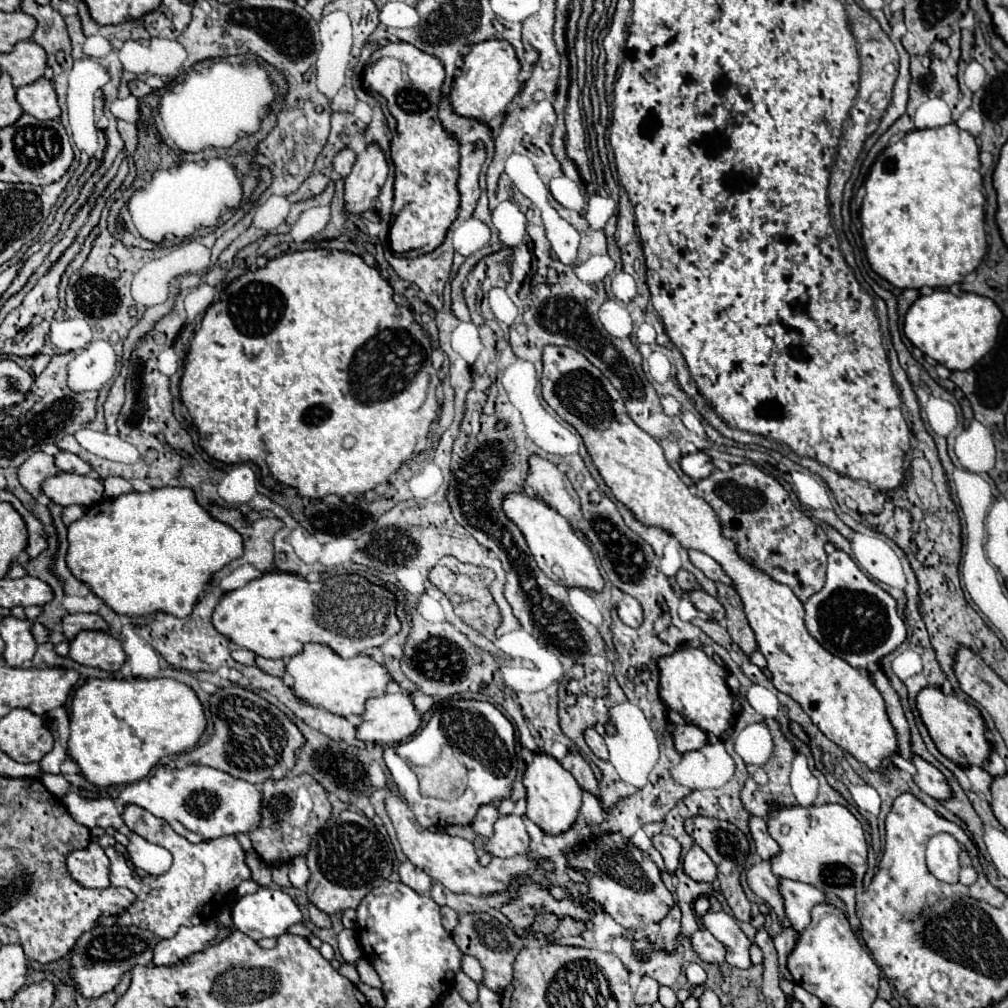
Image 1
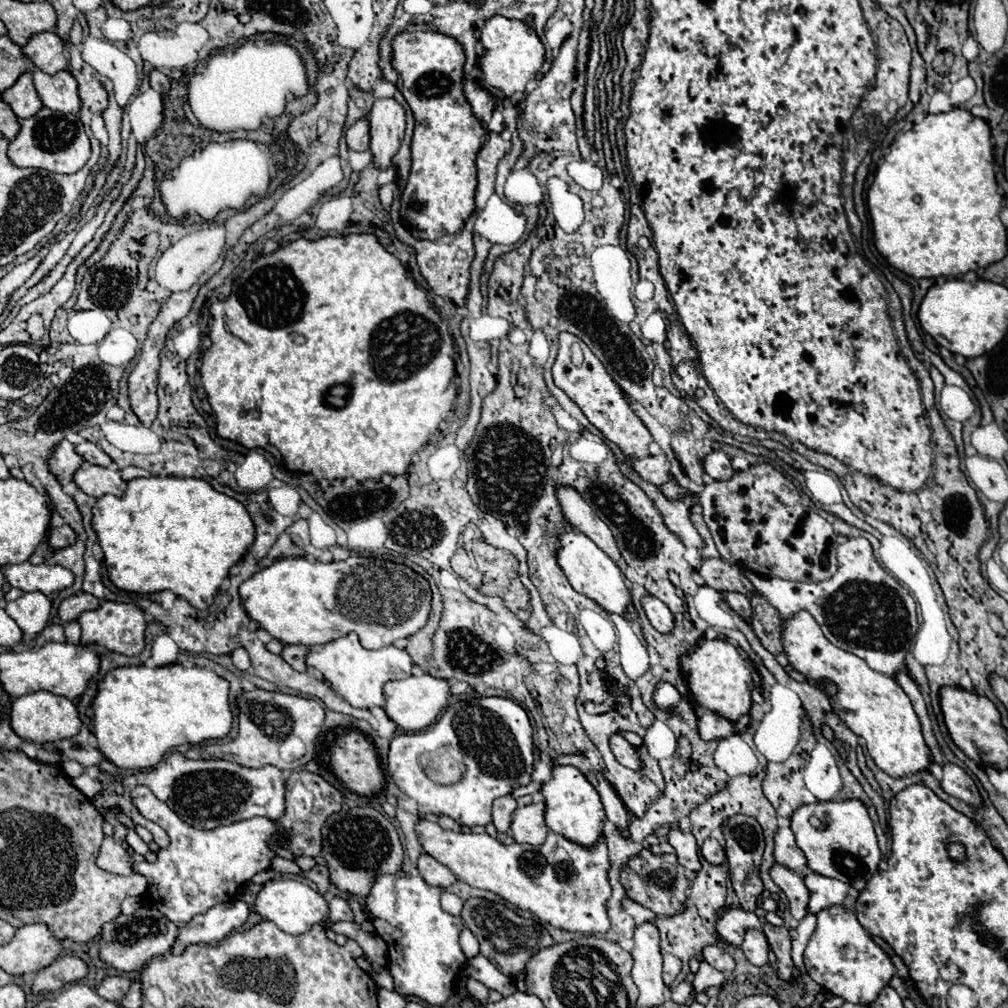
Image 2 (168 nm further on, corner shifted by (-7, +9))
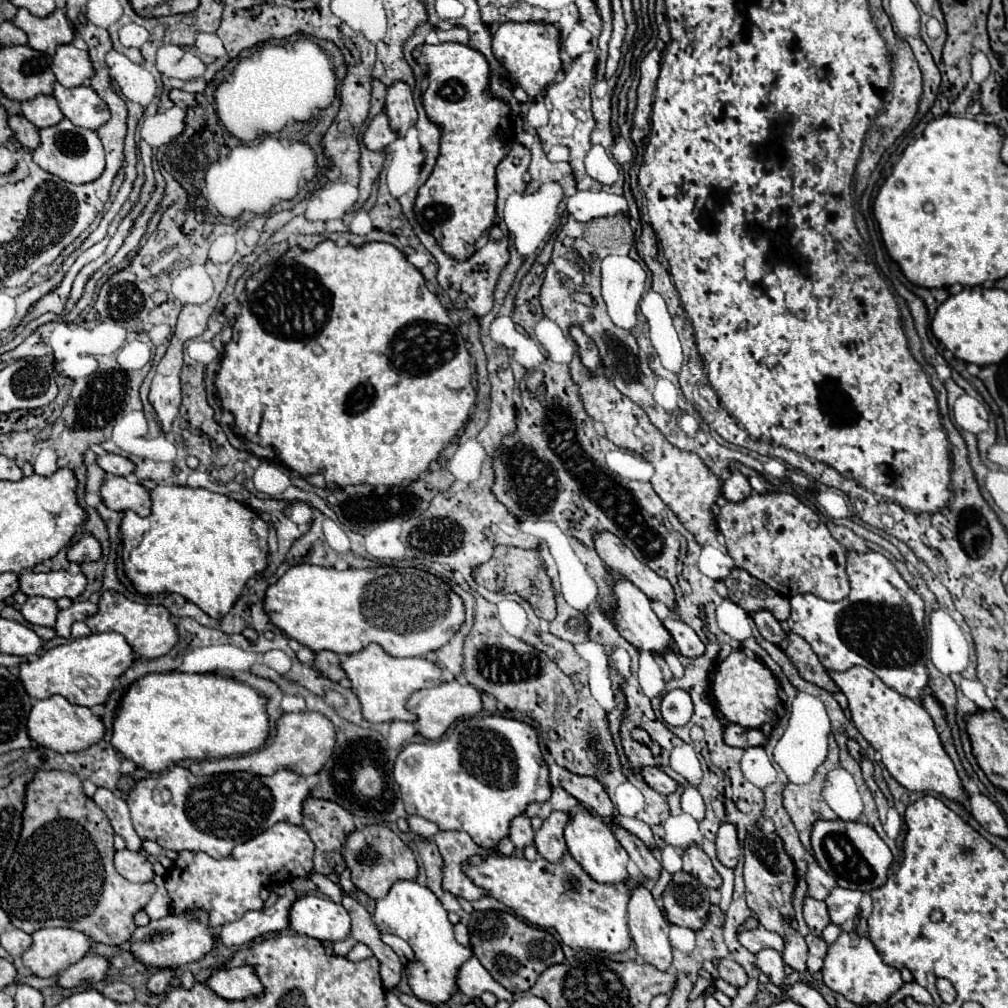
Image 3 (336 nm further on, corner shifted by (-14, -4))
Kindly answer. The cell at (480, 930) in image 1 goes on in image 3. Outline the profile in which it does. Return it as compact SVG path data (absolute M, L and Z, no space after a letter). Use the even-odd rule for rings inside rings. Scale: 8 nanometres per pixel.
M506 911L472 913L468 921L468 933L470 933L472 953L484 965L484 969L514 995L528 993L530 987L538 981L540 973L544 973L544 969L564 963L560 941L552 933L548 933L546 929L538 929L528 923L522 923L522 919Z

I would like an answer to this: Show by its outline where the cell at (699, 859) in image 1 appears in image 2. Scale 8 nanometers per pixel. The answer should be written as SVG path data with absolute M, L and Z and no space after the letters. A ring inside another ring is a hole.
M715 838L705 840L705 844L701 846L701 854L703 854L703 858L705 858L709 864L713 864L713 866L719 866L719 864L725 860L723 846L721 846Z

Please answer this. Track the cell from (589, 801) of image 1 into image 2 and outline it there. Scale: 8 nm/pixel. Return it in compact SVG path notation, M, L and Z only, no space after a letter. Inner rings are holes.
M419 818L415 822L415 828L423 850L437 862L445 864L457 880L473 888L495 892L513 906L529 910L537 918L563 930L585 934L609 930L605 902L611 896L611 886L607 882L609 860L603 836L597 848L581 848L581 844L573 844L571 840L565 840L565 836L555 832L551 832L541 846L515 842L503 846L489 834L453 832L425 818Z

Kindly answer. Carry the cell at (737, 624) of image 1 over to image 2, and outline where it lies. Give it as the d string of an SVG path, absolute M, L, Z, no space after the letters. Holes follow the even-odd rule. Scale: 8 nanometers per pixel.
M751 592L749 600L753 604L753 616L747 620L749 626L753 628L753 632L757 634L757 638L765 646L765 650L769 650L771 654L783 652L783 646L781 646L783 618L781 618L781 614L757 592Z

